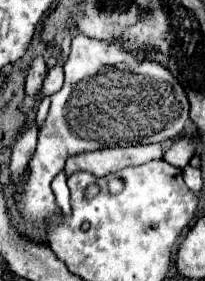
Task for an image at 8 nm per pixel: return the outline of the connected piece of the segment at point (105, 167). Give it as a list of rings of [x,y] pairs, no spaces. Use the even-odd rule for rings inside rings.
[[[162,144],[130,146],[130,148],[104,148],[96,152],[86,152],[82,156],[72,156],[66,162],[64,174],[72,176],[76,172],[90,172],[92,176],[108,176],[128,166],[140,166],[150,160],[160,160],[164,156]]]

